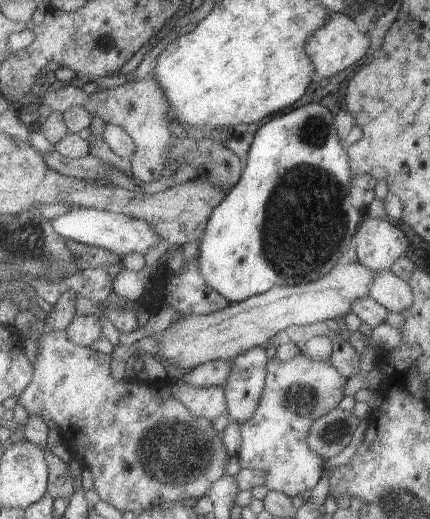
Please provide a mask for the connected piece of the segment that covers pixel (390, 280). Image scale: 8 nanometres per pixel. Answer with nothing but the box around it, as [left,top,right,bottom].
[367,270,413,313]

